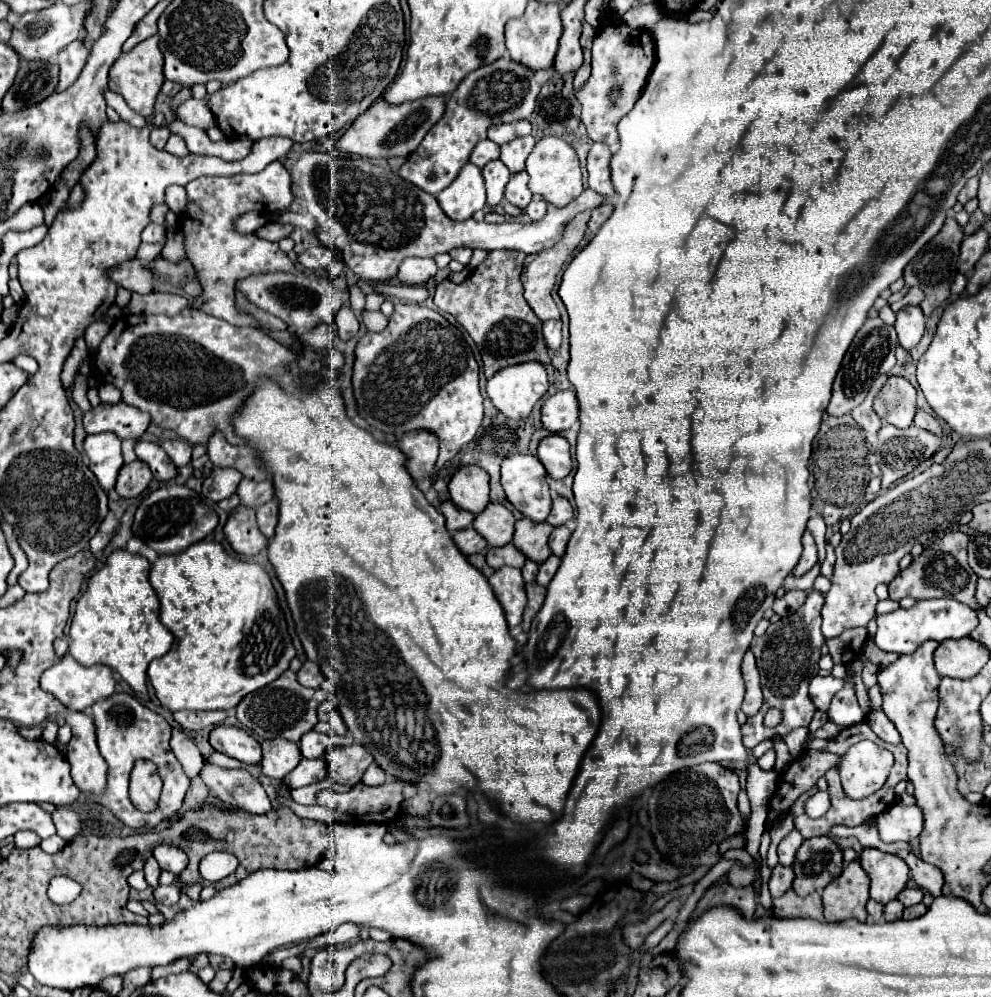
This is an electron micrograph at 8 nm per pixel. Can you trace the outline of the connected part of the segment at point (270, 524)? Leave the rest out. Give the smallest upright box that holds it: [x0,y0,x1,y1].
[256,500,278,538]

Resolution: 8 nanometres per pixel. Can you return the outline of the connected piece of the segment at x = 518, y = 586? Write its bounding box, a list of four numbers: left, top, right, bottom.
[488,566,526,628]

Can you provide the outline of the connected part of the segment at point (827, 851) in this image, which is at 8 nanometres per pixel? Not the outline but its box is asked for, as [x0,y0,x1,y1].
[792,836,842,896]

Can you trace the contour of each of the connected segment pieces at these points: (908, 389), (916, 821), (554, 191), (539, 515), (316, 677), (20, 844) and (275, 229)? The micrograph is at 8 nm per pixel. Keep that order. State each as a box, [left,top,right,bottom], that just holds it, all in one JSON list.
[[874,376,916,428],[876,806,924,842],[526,138,584,206],[500,454,552,522],[298,662,324,688],[14,830,41,848],[256,222,294,242]]

